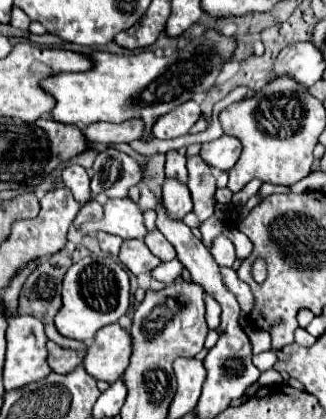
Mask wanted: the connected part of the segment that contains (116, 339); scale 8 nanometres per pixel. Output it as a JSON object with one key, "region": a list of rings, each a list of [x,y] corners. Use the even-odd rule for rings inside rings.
{"region":[[[119,323],[105,325],[97,335],[93,345],[87,349],[83,365],[87,373],[107,383],[113,383],[123,377],[129,357],[131,357],[133,339],[127,329]]]}

